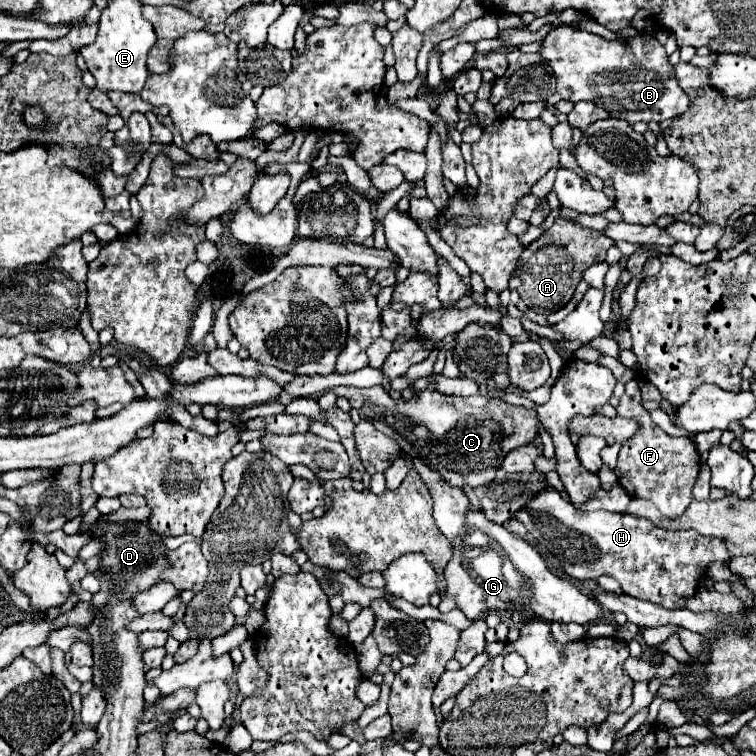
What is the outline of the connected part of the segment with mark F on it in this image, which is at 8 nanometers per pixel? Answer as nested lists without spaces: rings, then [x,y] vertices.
[[[629,380],[625,384],[625,394],[619,398],[617,416],[631,418],[641,424],[637,436],[627,440],[619,452],[619,462],[615,468],[619,484],[633,496],[633,498],[649,498],[657,508],[669,516],[679,518],[687,506],[693,500],[691,488],[699,474],[699,452],[695,448],[695,442],[687,436],[673,438],[665,434],[649,416],[649,412],[641,406],[641,394],[639,394],[639,382]]]

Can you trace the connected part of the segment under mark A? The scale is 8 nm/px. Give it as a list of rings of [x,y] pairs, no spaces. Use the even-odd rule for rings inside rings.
[[[557,218],[557,222],[541,238],[523,248],[521,260],[517,262],[517,268],[509,280],[509,288],[517,290],[529,308],[549,316],[571,300],[577,284],[583,278],[583,270],[587,270],[591,264],[603,262],[611,246],[613,240],[601,230],[585,228],[567,218]]]

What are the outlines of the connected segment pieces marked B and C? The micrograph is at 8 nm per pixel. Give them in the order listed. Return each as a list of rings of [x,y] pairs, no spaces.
[[[557,24],[547,34],[547,38],[541,42],[539,54],[551,66],[551,70],[557,78],[557,94],[561,94],[565,100],[571,100],[571,102],[591,100],[593,104],[605,108],[611,116],[625,120],[629,124],[635,124],[639,120],[643,120],[643,122],[671,120],[689,108],[689,98],[681,90],[681,86],[675,78],[675,68],[669,64],[665,48],[649,34],[641,34],[635,38],[607,40],[607,38],[591,34],[587,30],[579,30],[575,26]]]
[[[337,386],[331,390],[337,396],[345,396],[351,402],[351,406],[359,412],[361,420],[371,422],[379,432],[393,438],[405,454],[425,460],[425,464],[429,464],[429,468],[437,470],[445,482],[459,486],[459,488],[465,484],[477,488],[477,486],[487,484],[487,480],[493,480],[497,468],[501,466],[501,460],[505,458],[505,452],[511,452],[519,446],[535,444],[539,438],[539,428],[543,426],[539,422],[535,410],[529,410],[523,406],[511,406],[503,400],[487,398],[481,394],[461,398],[461,396],[445,396],[445,394],[431,392],[431,390],[415,390],[417,396],[411,400],[403,400],[403,398],[393,400],[381,386],[373,386],[373,388]]]

